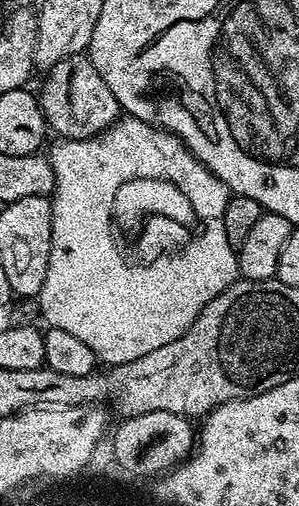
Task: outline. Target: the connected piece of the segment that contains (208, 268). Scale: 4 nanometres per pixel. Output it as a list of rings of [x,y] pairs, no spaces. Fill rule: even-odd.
[[[116,123],[112,124],[106,131],[101,132],[99,136],[90,136],[81,140],[66,140],[63,138],[53,139],[52,149],[46,152],[49,162],[52,164],[53,178],[56,179],[55,187],[50,193],[52,202],[52,237],[50,238],[50,258],[46,266],[46,282],[42,282],[42,290],[38,297],[39,315],[53,328],[66,330],[66,334],[71,334],[74,338],[81,339],[86,346],[94,350],[97,359],[105,365],[122,365],[133,361],[142,354],[149,353],[150,350],[156,350],[166,342],[176,341],[184,329],[189,328],[194,322],[194,318],[204,307],[209,304],[215,296],[222,294],[232,285],[228,280],[228,264],[220,260],[220,252],[224,252],[224,244],[228,240],[184,240],[184,219],[183,209],[177,205],[170,210],[160,211],[155,202],[145,204],[142,209],[134,212],[132,220],[122,222],[118,219],[114,210],[108,211],[106,208],[113,203],[116,193],[123,184],[131,183],[137,180],[160,179],[174,182],[179,190],[188,192],[188,172],[164,172],[164,144],[160,140],[116,140],[116,132],[120,132],[120,127]],[[160,252],[180,252],[173,258]]]

